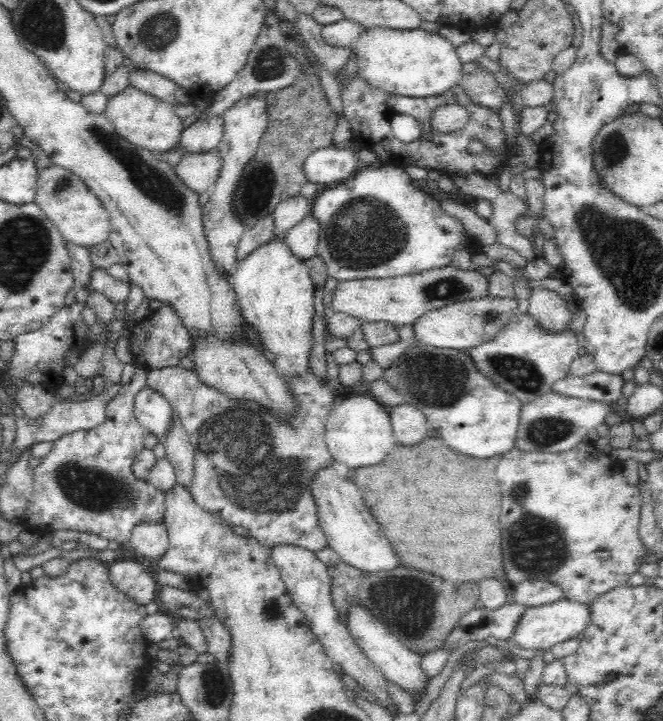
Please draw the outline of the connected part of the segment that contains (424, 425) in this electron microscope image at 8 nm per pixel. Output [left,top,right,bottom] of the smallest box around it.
[388,403,428,446]

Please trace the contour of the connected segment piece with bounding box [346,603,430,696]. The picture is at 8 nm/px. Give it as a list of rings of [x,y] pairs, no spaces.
[[[352,603],[347,608],[346,628],[362,652],[375,664],[386,679],[400,686],[405,692],[408,691],[412,694],[421,691],[422,696],[424,696],[425,687],[430,678],[420,667],[422,655],[406,648],[396,636],[388,631],[388,627],[378,621],[378,618],[368,608],[358,605],[358,603]]]

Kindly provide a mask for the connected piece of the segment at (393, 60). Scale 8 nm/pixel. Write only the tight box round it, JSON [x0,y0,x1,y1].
[351,27,464,98]

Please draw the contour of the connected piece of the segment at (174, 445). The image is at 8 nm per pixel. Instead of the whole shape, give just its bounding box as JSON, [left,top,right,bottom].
[161,411,194,488]

